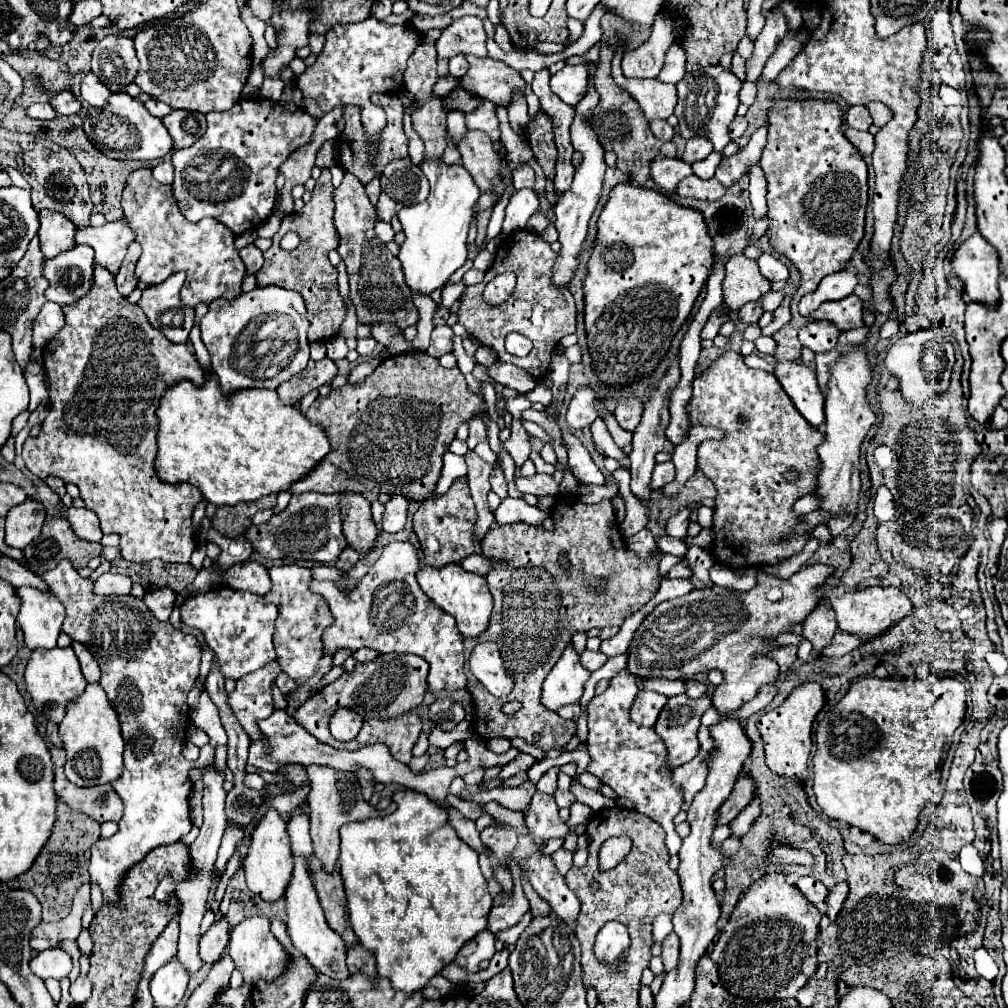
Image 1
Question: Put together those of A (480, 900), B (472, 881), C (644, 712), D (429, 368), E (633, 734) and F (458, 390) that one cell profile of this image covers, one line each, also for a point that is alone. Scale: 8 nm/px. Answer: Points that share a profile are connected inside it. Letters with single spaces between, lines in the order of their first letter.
A B
C
D F
E

